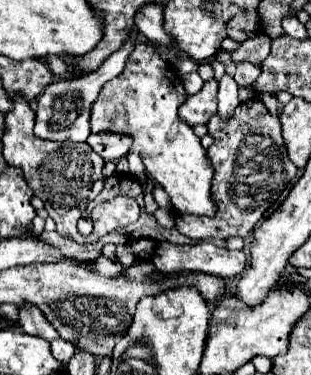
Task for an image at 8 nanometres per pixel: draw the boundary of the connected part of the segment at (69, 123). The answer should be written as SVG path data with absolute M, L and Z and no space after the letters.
M136 30L130 34L130 40L120 50L116 50L96 72L90 72L90 74L84 74L84 76L78 76L78 78L60 78L60 80L54 80L42 92L42 96L38 98L34 134L38 138L44 138L44 140L86 142L86 138L90 136L90 110L92 110L92 104L98 98L100 88L108 80L116 78L124 70L124 64L126 64L130 52L134 50L134 40L136 40Z

